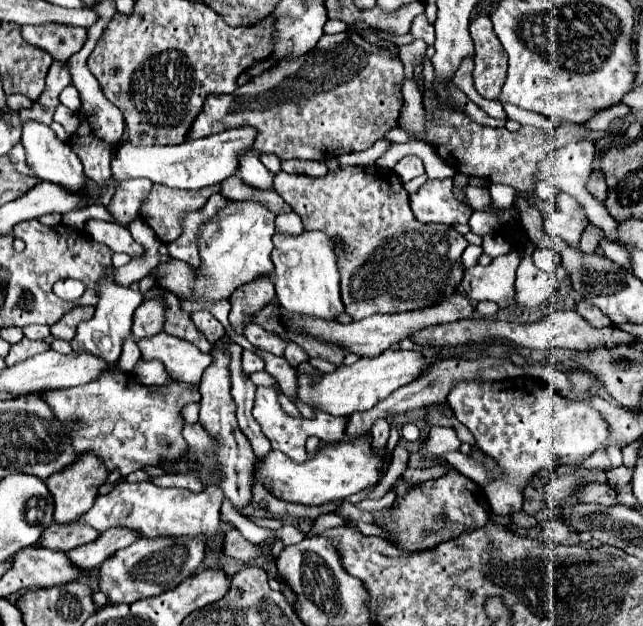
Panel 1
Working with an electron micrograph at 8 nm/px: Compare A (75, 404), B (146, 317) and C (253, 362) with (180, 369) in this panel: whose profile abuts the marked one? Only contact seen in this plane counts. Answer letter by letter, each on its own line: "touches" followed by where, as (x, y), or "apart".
A: touches (181, 382)
B: touches (151, 335)
C: apart

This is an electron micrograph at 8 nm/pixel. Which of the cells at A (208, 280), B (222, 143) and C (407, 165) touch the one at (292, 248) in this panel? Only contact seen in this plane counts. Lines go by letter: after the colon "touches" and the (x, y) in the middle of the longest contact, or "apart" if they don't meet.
A: touches (270, 254)
B: apart
C: apart

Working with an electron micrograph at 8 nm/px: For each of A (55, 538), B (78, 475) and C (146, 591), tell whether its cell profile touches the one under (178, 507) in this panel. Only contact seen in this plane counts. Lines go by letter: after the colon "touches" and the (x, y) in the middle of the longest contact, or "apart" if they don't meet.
A: touches (89, 526)
B: touches (89, 509)
C: touches (175, 536)

